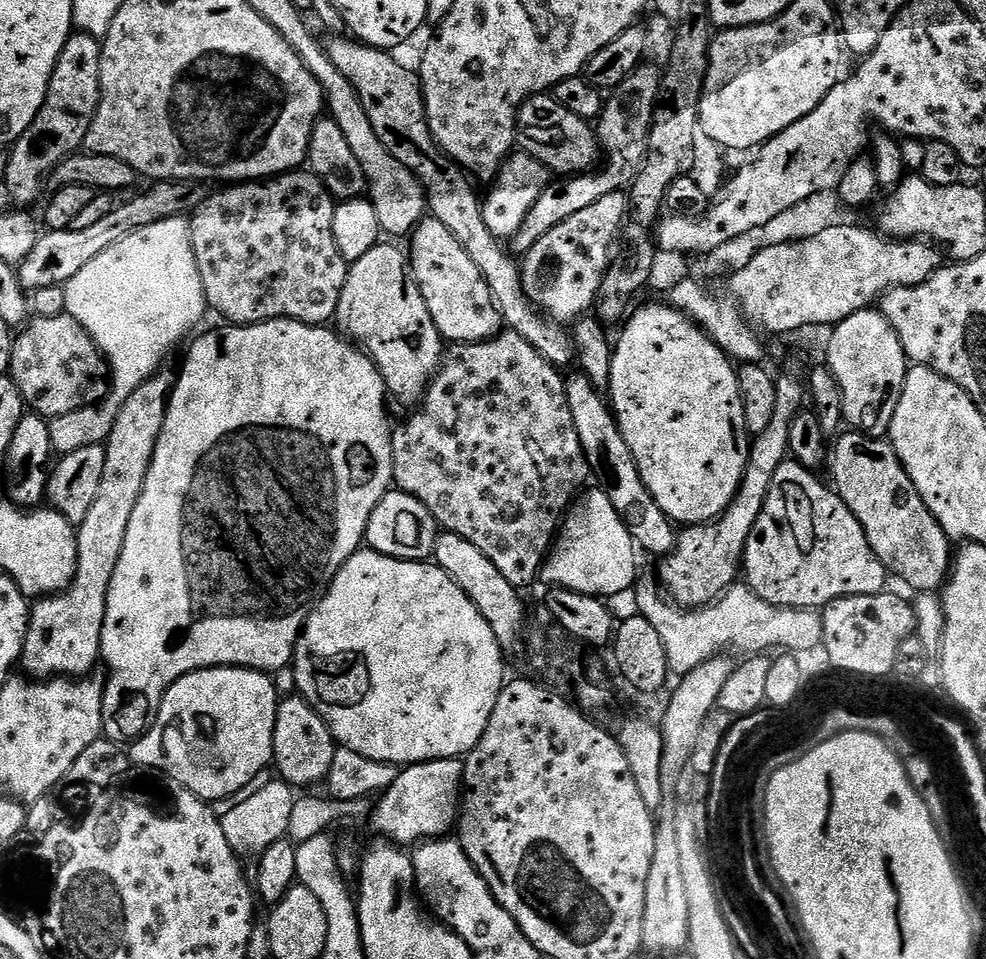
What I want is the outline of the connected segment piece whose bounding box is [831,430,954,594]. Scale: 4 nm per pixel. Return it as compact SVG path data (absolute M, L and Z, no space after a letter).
M856 430L848 431L852 432L846 433L837 442L836 453L832 456L831 483L842 502L846 502L846 506L854 514L854 518L858 518L872 547L872 555L884 563L895 579L897 576L902 583L909 584L914 590L913 593L936 592L943 589L954 559L954 548L948 535L922 502L922 494L918 494L914 482L910 482L910 474L906 474L891 443L887 439L861 434Z

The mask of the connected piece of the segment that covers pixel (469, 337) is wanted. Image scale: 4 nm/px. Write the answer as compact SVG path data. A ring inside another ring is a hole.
M425 218L412 232L410 243L412 276L422 290L422 298L426 298L426 306L430 310L430 318L434 318L434 326L445 341L478 344L500 335L500 308L490 294L490 286L486 286L486 278L482 278L482 270L478 270L470 254L462 250L462 242L458 242L458 238L454 238L454 234L450 234L450 230L442 226L442 222Z

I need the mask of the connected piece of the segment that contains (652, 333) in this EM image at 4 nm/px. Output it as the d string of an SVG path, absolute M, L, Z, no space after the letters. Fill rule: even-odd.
M667 303L648 304L645 308L637 307L627 321L624 330L625 332L620 336L620 341L615 341L614 351L611 353L611 368L606 392L607 395L612 395L610 404L614 409L616 420L620 423L622 434L626 438L626 446L630 446L630 450L634 454L634 462L642 474L642 482L646 482L646 490L650 490L650 494L654 494L654 502L658 502L658 506L662 506L662 510L673 522L680 526L708 524L711 520L719 518L732 505L733 498L740 491L740 483L748 465L750 440L744 435L749 435L750 429L746 418L747 411L744 409L741 373L736 373L737 365L732 357L727 352L723 352L692 317L687 316L684 312L679 312L678 309Z

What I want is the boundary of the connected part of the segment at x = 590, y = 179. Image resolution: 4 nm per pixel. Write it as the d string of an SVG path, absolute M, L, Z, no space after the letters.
M644 62L641 63L640 67L635 68L630 74L630 78L626 78L626 82L622 82L617 88L611 89L610 95L605 99L604 109L600 111L598 117L600 128L595 129L595 137L602 149L604 172L592 170L587 174L577 174L571 178L561 179L559 181L561 184L549 183L548 188L538 198L538 202L534 202L534 206L530 208L530 214L526 216L526 222L522 224L518 234L513 236L510 241L511 251L517 257L527 256L528 251L538 242L538 238L550 234L550 230L554 226L562 226L562 222L566 222L566 218L574 218L574 214L582 214L582 210L586 210L586 206L594 206L594 202L606 198L606 194L614 194L627 189L632 181L636 179L636 175L642 170L642 166L646 162L650 130L652 129L652 116L656 112L656 102L660 99L661 75L662 72L659 67L657 69L651 68L648 62Z

